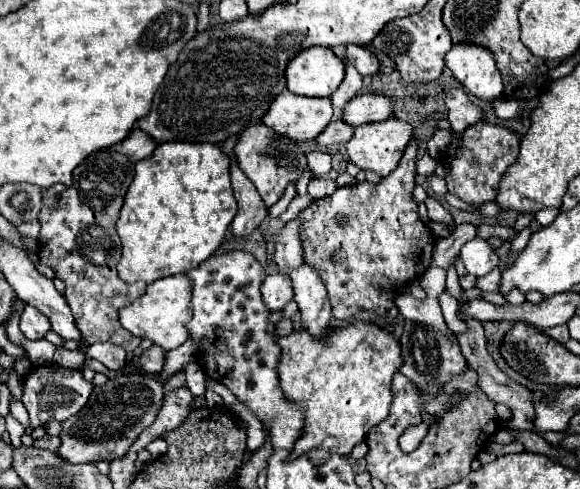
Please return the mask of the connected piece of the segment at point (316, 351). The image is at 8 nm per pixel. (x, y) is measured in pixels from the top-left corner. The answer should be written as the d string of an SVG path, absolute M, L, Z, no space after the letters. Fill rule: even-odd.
M354 322L348 328L332 330L328 340L316 340L298 330L278 340L282 352L278 360L278 380L288 402L304 408L304 428L294 442L290 458L322 444L324 438L336 438L332 454L348 458L352 448L366 438L372 426L388 416L392 376L402 366L400 346L392 334L374 324Z

